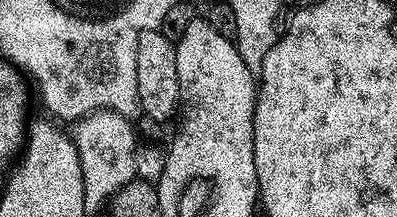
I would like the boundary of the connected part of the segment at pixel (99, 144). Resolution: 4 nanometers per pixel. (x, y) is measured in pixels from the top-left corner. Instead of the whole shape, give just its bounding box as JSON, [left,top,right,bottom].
[71,111,139,198]

